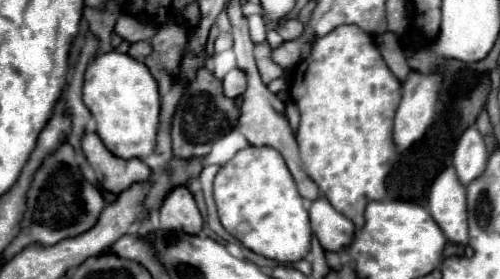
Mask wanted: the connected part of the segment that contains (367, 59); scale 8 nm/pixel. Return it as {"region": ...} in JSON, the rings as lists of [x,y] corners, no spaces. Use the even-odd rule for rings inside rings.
{"region":[[[339,25],[337,29],[333,29],[331,33],[323,35],[323,37],[315,37],[311,43],[311,53],[293,69],[293,83],[291,83],[291,97],[295,99],[299,113],[301,113],[301,123],[297,129],[297,143],[299,143],[299,151],[301,151],[301,159],[303,159],[303,167],[307,171],[307,175],[319,185],[321,193],[329,199],[329,203],[347,219],[351,219],[357,229],[363,227],[363,211],[367,207],[369,201],[379,201],[385,197],[385,177],[391,171],[395,159],[399,157],[397,147],[393,143],[393,117],[395,117],[395,109],[399,107],[401,101],[401,83],[399,79],[391,73],[391,69],[387,67],[381,51],[375,45],[375,37],[365,33],[359,25]]]}

